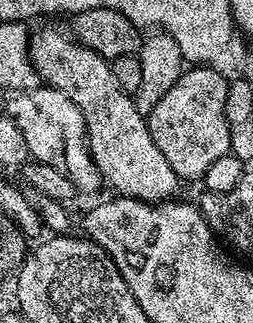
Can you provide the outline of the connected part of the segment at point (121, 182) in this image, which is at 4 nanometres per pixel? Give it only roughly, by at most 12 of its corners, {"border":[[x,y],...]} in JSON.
{"border":[[60,26],[31,35],[40,81],[66,92],[121,198],[167,202],[182,180],[112,63]]}

